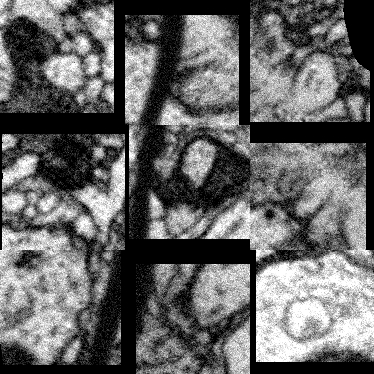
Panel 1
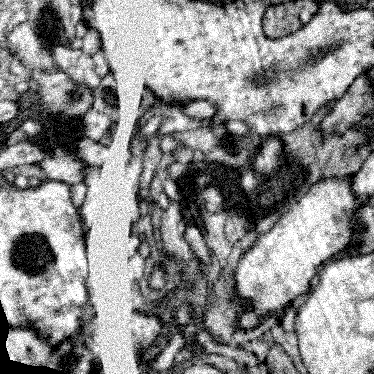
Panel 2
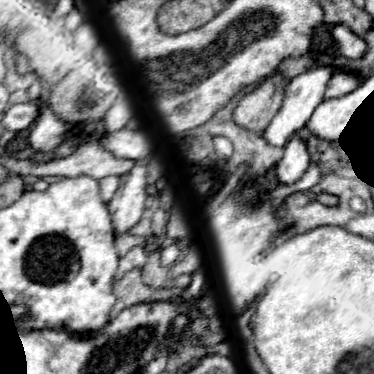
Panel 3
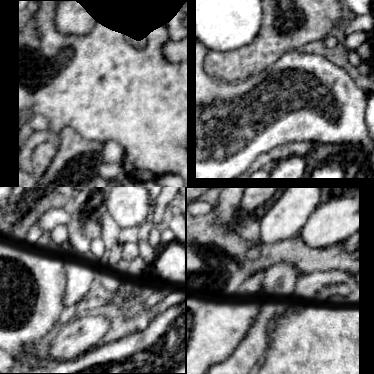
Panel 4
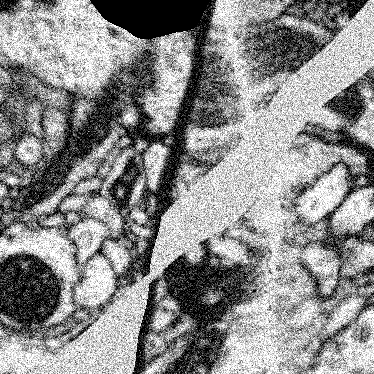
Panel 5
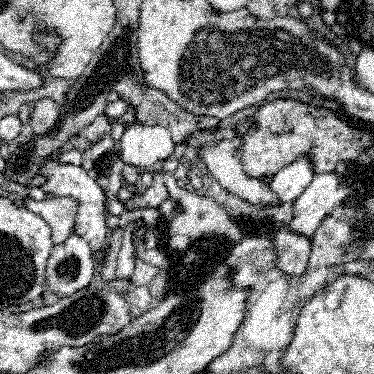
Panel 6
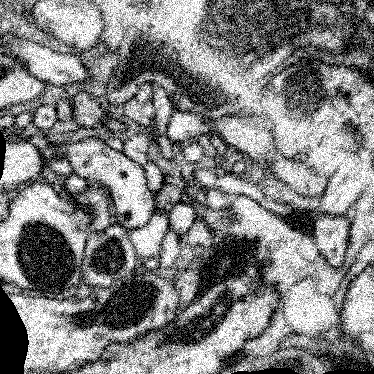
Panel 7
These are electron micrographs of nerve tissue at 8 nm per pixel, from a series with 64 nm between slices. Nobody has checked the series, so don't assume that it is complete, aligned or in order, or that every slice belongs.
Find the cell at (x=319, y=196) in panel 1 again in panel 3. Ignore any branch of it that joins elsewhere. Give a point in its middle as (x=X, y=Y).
(x=297, y=159)

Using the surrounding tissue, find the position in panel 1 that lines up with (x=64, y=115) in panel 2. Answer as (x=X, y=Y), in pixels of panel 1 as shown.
(x=71, y=143)

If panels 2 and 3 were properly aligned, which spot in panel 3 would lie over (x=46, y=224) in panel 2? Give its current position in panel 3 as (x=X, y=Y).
(x=66, y=227)

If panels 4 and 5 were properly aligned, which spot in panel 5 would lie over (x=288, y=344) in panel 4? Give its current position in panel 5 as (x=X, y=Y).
(x=327, y=354)

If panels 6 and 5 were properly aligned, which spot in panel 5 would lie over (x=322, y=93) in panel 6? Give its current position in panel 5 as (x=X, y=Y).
(x=339, y=120)

